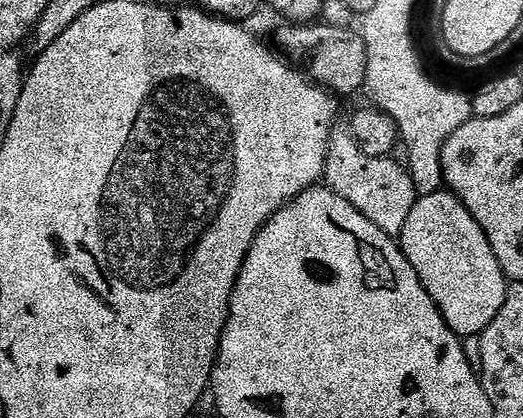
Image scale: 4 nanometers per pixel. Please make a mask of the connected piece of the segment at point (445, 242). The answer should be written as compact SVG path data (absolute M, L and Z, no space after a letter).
M439 191L419 197L408 223L404 223L400 244L420 283L459 338L477 338L496 319L500 307L504 307L507 275L492 251L492 243L488 243L488 235L453 193Z

